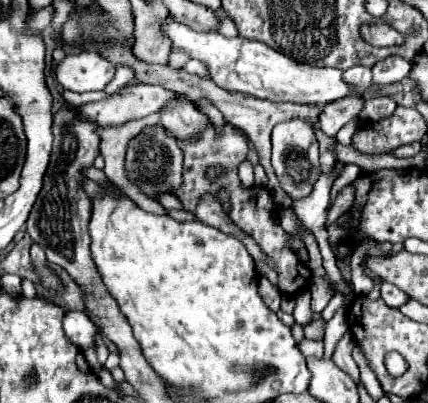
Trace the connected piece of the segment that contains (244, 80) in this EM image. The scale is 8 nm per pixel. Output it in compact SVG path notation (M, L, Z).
M166 16L164 20L160 20L160 30L170 38L172 48L184 50L190 58L204 62L210 78L220 88L226 88L230 92L250 94L270 102L296 104L328 104L352 92L350 86L342 80L342 72L338 68L316 68L296 62L258 40L248 40L242 36L226 38L218 30L196 32L190 26L174 20L174 16Z

